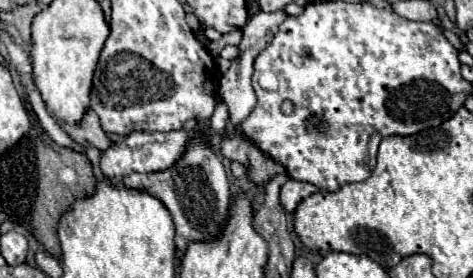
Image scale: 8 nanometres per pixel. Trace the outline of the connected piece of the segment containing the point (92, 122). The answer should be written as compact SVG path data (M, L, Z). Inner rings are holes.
M88 111L86 115L84 115L84 119L82 119L82 123L80 125L66 125L66 123L60 123L60 127L76 141L76 143L80 143L80 145L84 145L84 147L88 147L88 145L92 145L92 147L96 147L96 149L100 149L100 151L106 151L110 145L112 145L112 141L108 139L108 135L102 131L102 127L100 127L100 119L98 119L98 115L96 113L92 113L92 111Z

